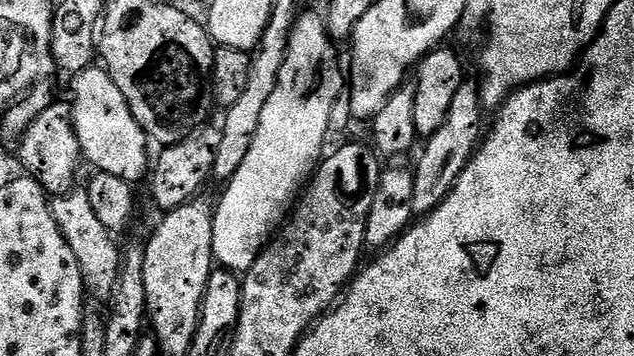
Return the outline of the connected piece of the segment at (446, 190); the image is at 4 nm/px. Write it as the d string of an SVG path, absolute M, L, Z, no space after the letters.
M466 80L461 83L459 92L455 92L455 100L451 100L451 112L447 112L447 120L443 120L443 128L435 132L430 138L424 139L419 153L416 155L417 166L413 170L415 176L415 200L413 201L413 213L417 216L430 214L443 200L451 196L455 184L461 176L467 164L473 159L477 147L483 138L481 130L481 91L478 83Z

